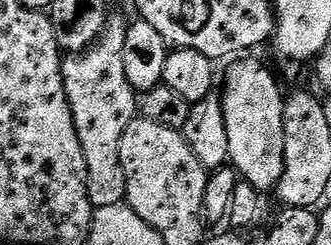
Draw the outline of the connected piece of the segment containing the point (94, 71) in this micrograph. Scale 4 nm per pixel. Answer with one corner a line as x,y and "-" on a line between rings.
112,16
99,40
89,49
81,53
72,53
63,63
63,82
65,95
69,99
69,107
73,111
73,123
77,131
77,139
81,139
81,151
85,151
85,167
87,168
87,186
89,199
95,209
104,209
113,204
121,204
127,200
127,180
121,163
121,135
125,135
125,127
137,116
137,94
125,76
125,35
128,22

